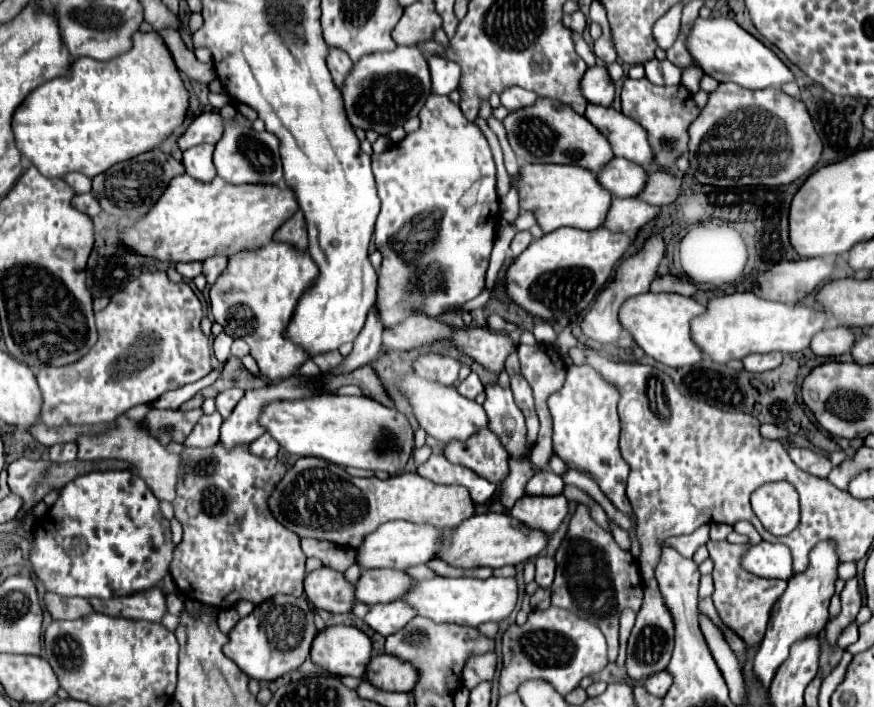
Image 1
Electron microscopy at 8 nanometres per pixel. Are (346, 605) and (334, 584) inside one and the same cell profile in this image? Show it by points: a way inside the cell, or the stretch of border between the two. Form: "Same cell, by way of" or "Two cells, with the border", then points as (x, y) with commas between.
Same cell, by way of (346, 591)

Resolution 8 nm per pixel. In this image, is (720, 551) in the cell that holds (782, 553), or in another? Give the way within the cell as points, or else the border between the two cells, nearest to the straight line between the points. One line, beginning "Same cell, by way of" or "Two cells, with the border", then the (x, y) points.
Two cells, with the border (751, 545), (749, 550), (745, 551), (744, 557), (741, 559), (741, 565), (748, 572), (754, 574), (754, 576), (787, 581)

